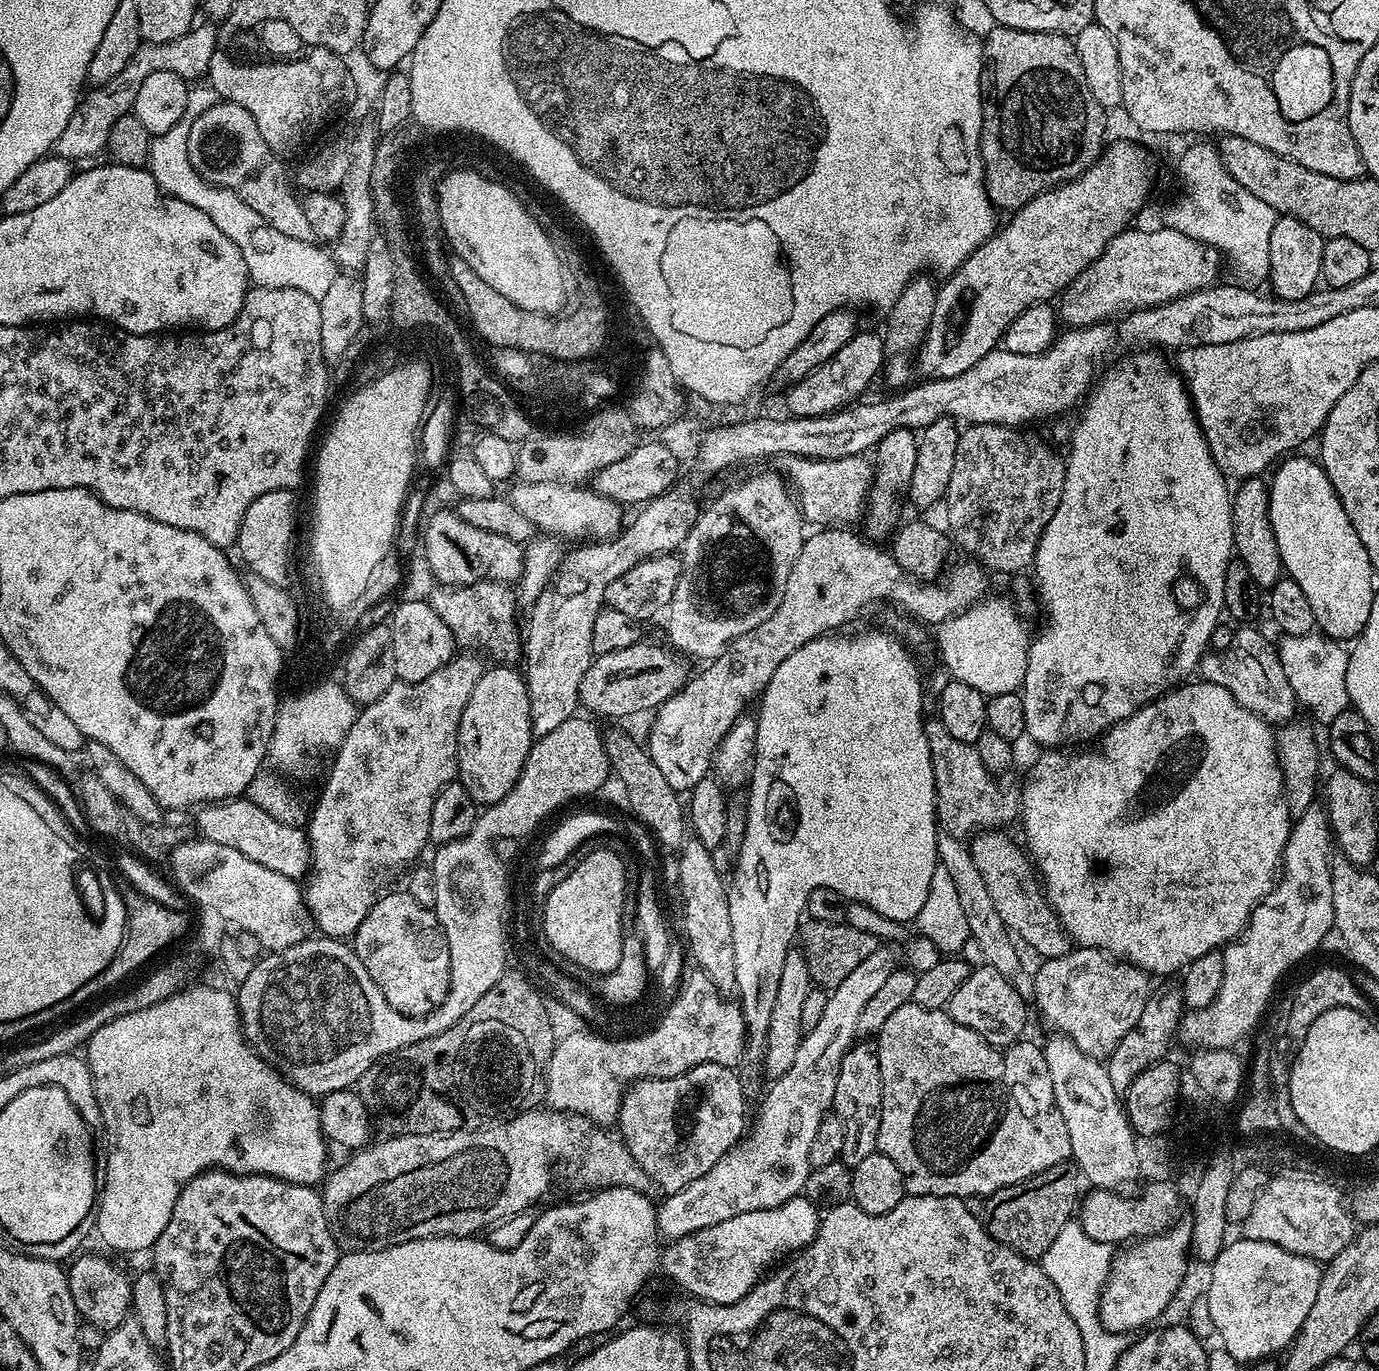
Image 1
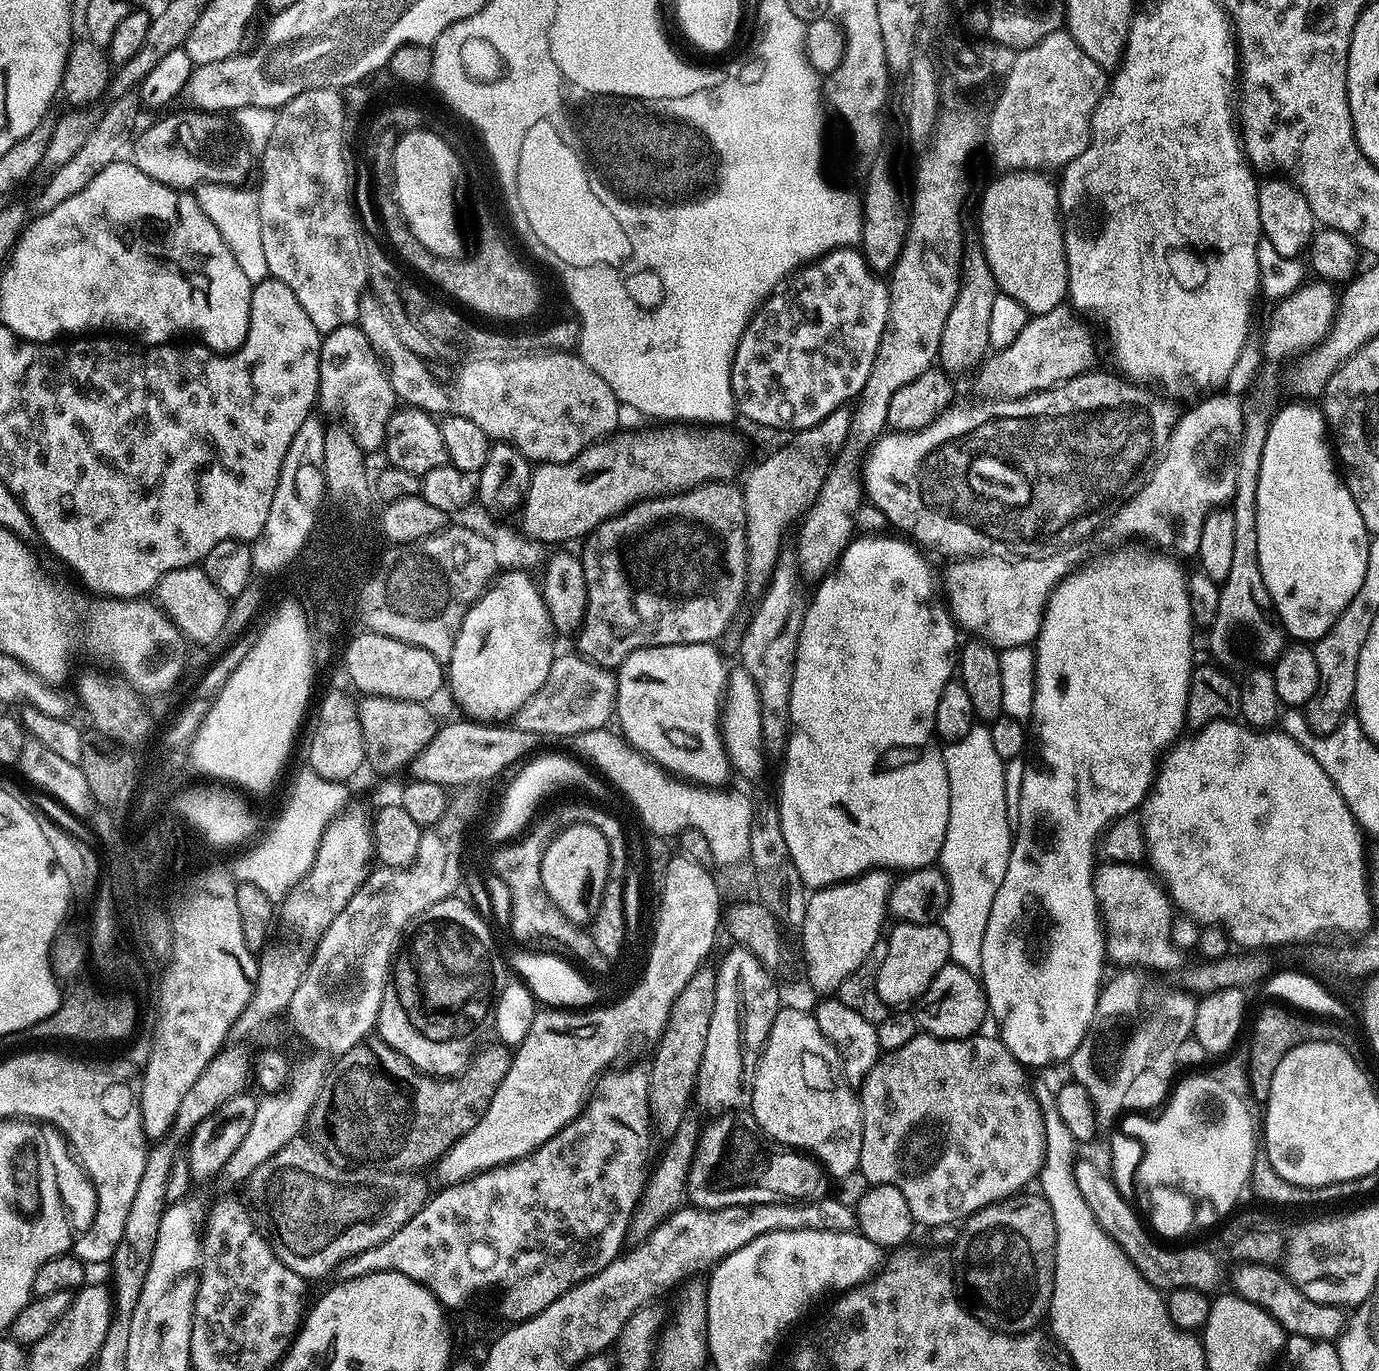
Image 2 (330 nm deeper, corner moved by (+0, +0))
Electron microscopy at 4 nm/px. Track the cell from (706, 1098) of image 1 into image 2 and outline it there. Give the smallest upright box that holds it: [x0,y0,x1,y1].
[686,1110,822,1208]

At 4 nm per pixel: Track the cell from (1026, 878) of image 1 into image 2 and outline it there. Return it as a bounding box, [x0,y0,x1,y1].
[1092,862,1181,972]

